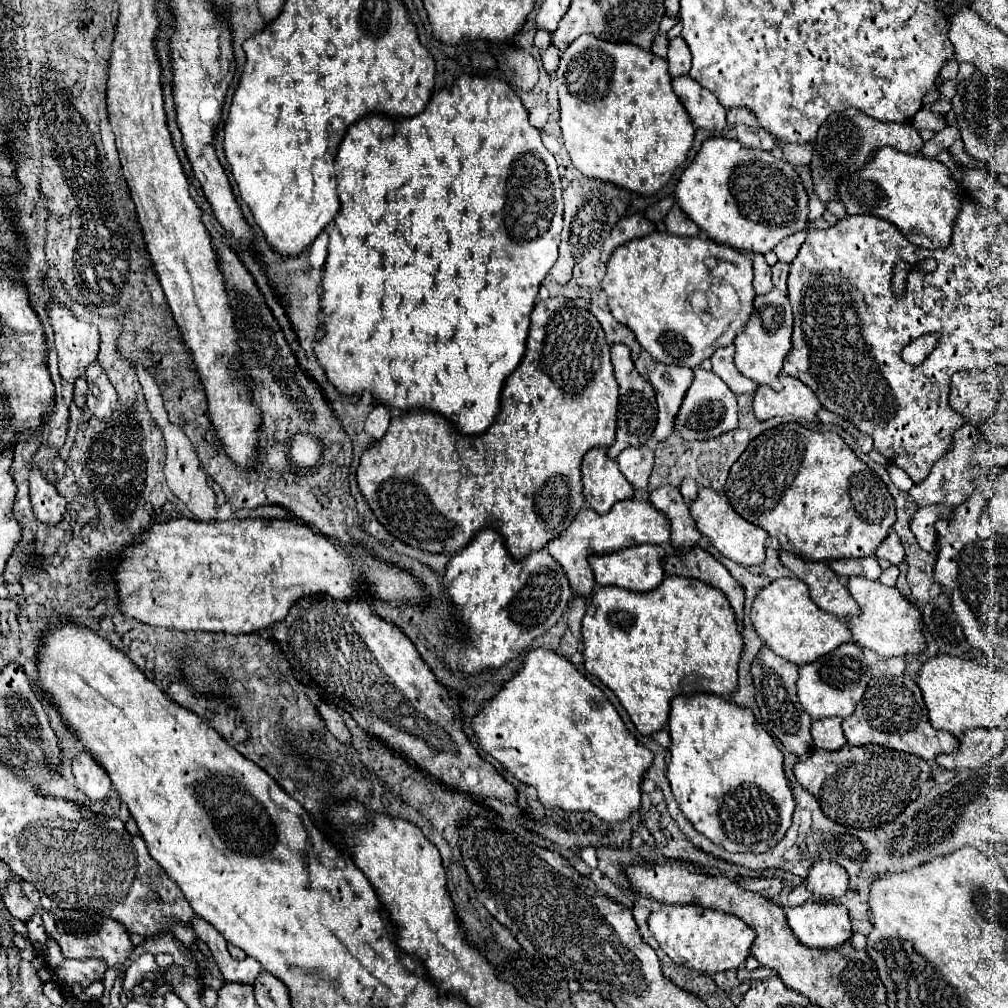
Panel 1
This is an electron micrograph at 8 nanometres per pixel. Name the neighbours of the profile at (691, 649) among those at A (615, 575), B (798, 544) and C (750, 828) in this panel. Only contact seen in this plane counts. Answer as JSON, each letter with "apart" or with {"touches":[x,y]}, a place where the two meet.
{"A":{"touches":[631,589]},"B":"apart","C":{"touches":[692,695]}}

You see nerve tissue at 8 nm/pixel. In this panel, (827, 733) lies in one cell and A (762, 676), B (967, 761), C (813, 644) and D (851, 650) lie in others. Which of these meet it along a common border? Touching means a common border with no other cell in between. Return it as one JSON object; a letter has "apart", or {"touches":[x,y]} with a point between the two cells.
{"A":{"touches":[810,734]},"B":"apart","C":"apart","D":{"touches":[827,717]}}

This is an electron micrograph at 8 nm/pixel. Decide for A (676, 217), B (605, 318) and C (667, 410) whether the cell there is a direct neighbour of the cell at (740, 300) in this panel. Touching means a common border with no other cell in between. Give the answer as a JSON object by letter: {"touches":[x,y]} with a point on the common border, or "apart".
{"A":{"touches":[682,235]},"B":{"touches":[625,325]},"C":{"touches":[665,363]}}

